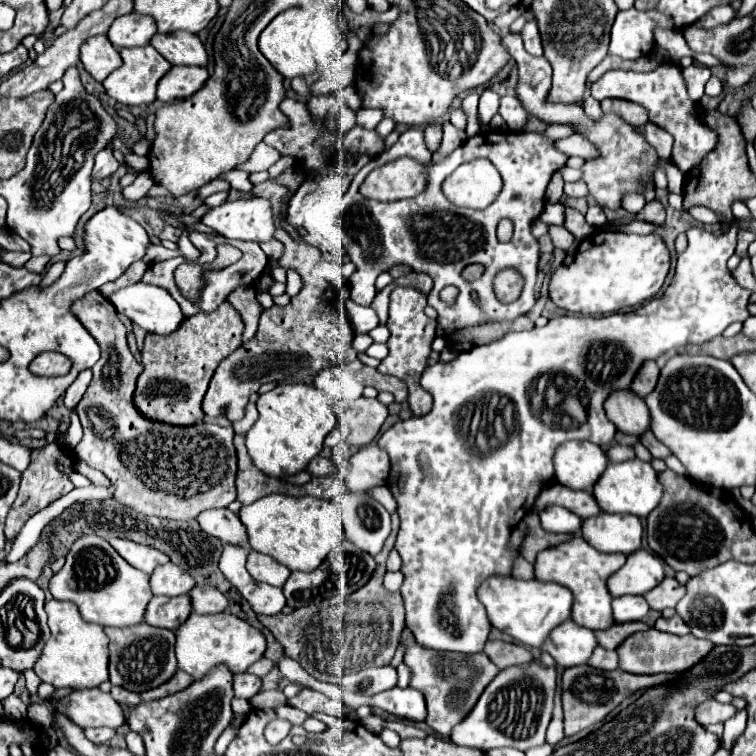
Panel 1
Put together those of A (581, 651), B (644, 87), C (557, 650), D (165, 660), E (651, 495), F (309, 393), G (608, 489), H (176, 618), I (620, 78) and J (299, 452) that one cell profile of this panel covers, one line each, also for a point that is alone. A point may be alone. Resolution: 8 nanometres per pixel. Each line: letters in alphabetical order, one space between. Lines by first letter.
A C
B I
D
E G
F J
H

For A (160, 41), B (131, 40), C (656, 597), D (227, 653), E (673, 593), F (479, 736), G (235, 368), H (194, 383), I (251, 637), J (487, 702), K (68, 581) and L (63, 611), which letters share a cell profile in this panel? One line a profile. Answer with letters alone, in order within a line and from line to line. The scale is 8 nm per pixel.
A
B
C E
D I
F J
G
H
K
L

